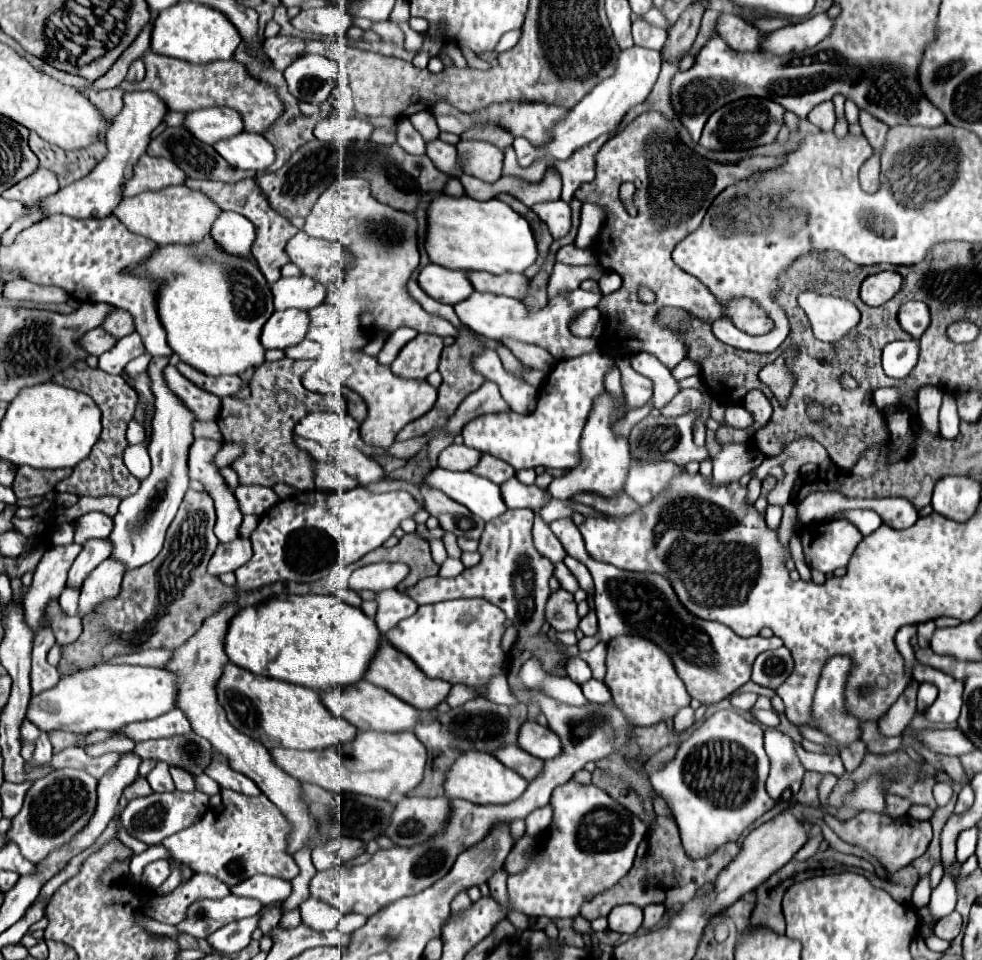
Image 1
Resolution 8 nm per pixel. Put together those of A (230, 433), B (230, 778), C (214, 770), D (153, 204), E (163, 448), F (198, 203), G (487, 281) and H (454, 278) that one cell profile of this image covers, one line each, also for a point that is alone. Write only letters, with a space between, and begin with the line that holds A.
A
B C
D F
E
G
H

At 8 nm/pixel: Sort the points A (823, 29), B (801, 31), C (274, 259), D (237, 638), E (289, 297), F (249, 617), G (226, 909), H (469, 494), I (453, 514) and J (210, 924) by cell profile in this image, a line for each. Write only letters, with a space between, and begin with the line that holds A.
A B
C
D F
E
G J
H
I

